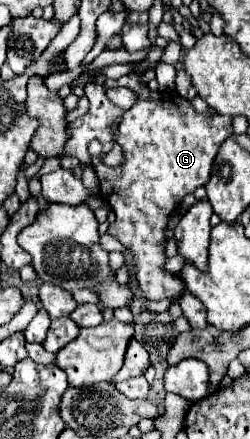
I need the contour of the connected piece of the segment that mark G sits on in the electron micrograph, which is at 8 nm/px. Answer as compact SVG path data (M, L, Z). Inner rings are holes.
M129 74L125 78L119 78L119 80L115 80L115 86L109 86L109 88L117 88L117 86L131 88L137 94L137 102L129 110L124 111L115 106L107 98L105 86L98 86L93 82L85 85L84 92L89 100L89 110L85 115L69 124L68 132L71 134L71 138L69 138L67 146L65 146L65 154L75 156L77 160L81 160L85 164L91 164L95 168L97 178L99 178L101 198L113 206L113 212L117 216L117 220L113 224L109 224L107 232L111 236L115 236L127 248L127 252L133 256L133 262L135 262L135 268L137 268L137 284L139 284L141 292L149 300L177 298L177 296L183 294L185 286L177 276L167 274L163 270L163 264L165 264L165 230L167 230L169 214L183 202L183 198L187 194L193 194L195 188L205 186L209 182L211 166L213 166L215 154L219 152L219 146L233 134L233 118L231 116L221 116L221 114L213 114L213 116L199 114L199 112L195 112L191 102L181 98L175 90L163 92L163 94L153 92L147 86L141 84L141 76L137 76L137 74ZM117 116L121 116L121 126L119 126L119 136L113 138L111 130L109 130L109 124ZM91 140L99 140L103 144L103 152L97 158L93 158L87 152L87 146L89 146ZM115 142L119 142L119 146L123 148L123 164L113 170L113 168L103 164L103 156L113 148Z

